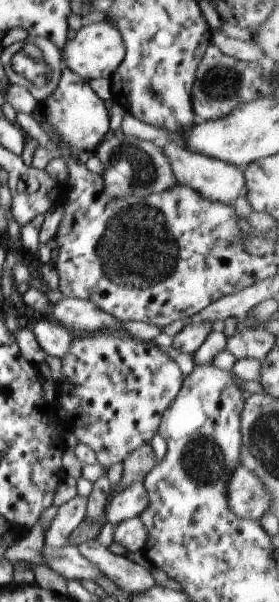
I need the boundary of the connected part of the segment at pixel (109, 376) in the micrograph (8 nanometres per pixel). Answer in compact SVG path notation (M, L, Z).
M105 330L95 334L74 335L68 354L62 359L61 379L63 387L67 391L67 397L62 401L70 408L73 414L74 423L70 427L74 429L79 442L87 444L96 455L98 463L106 470L113 464L122 463L124 459L143 444L149 444L152 437L158 433L158 429L163 417L164 411L169 404L177 397L179 390L182 388L184 380L181 370L177 363L165 352L165 348L161 348L154 342L144 342L133 338L127 332L117 332L116 330Z

